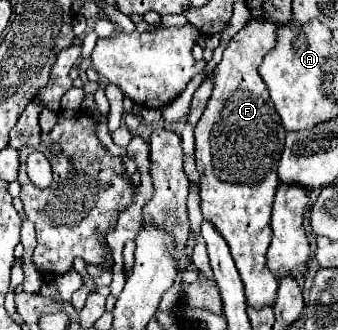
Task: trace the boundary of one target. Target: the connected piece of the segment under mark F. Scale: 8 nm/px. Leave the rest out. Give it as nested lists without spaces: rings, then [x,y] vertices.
[[[255,19],[247,23],[229,43],[221,63],[211,71],[213,93],[195,125],[195,157],[201,173],[201,211],[209,217],[227,241],[237,271],[245,285],[247,305],[253,309],[271,307],[277,299],[277,279],[265,267],[265,253],[271,243],[271,205],[279,185],[277,165],[285,145],[285,131],[259,77],[263,57],[275,47],[277,23]]]

